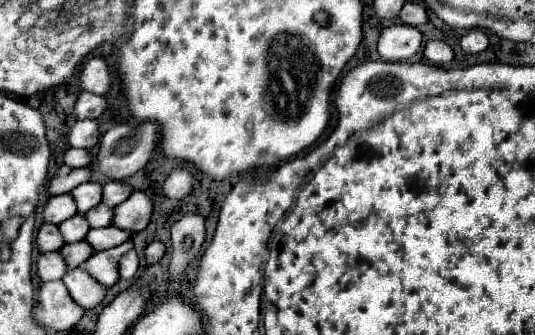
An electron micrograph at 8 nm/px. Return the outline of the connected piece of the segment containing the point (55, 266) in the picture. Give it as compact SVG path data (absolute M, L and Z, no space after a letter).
M42 253L36 261L36 271L42 281L52 281L52 279L62 279L68 267L60 253Z

